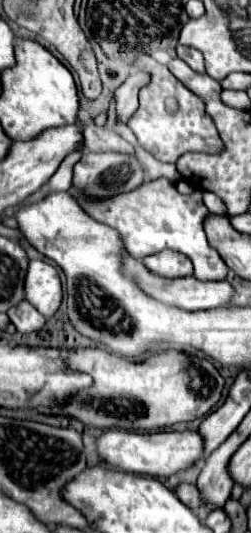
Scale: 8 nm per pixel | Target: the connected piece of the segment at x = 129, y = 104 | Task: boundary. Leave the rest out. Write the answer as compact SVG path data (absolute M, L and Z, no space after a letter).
M133 73L127 77L127 81L115 91L115 113L117 123L127 125L137 109L137 93L139 89L149 81L147 73Z

